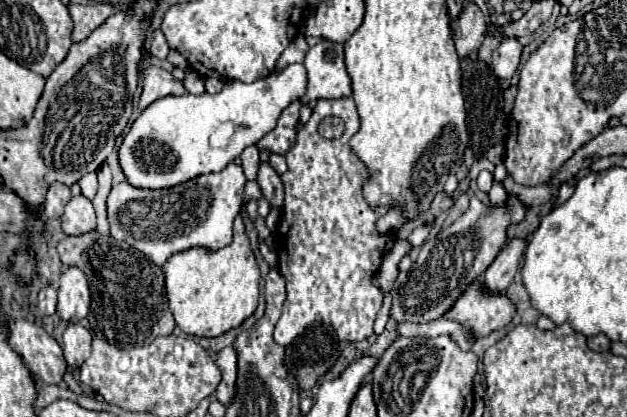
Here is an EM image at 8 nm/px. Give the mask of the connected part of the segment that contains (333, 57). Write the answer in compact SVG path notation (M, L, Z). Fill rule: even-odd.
M319 41L305 55L307 69L307 91L301 98L301 104L319 99L341 99L351 97L351 77L345 71L343 63L343 45L331 41Z

